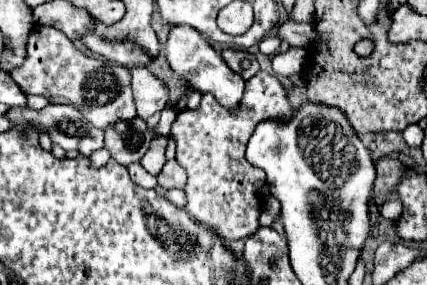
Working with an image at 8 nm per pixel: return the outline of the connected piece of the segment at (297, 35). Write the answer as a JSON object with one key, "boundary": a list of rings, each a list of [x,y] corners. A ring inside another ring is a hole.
{"boundary":[[[282,22],[280,26],[276,26],[276,34],[290,46],[304,46],[310,40],[316,40],[314,36],[318,36],[310,24],[300,22]]]}

